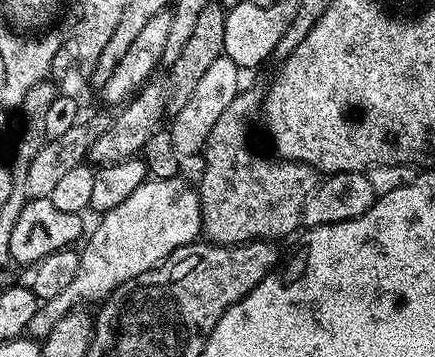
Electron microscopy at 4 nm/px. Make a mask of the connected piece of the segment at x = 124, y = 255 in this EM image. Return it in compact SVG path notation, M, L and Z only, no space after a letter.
M183 177L148 178L147 182L133 189L133 194L125 197L117 209L102 212L100 219L103 220L92 231L90 228L82 244L73 281L61 293L57 293L57 297L42 300L37 313L33 313L33 321L29 321L27 326L28 336L39 341L46 339L49 329L53 329L53 325L57 325L65 313L106 299L122 283L153 269L177 248L196 242L203 230L198 190L192 184L190 187Z

